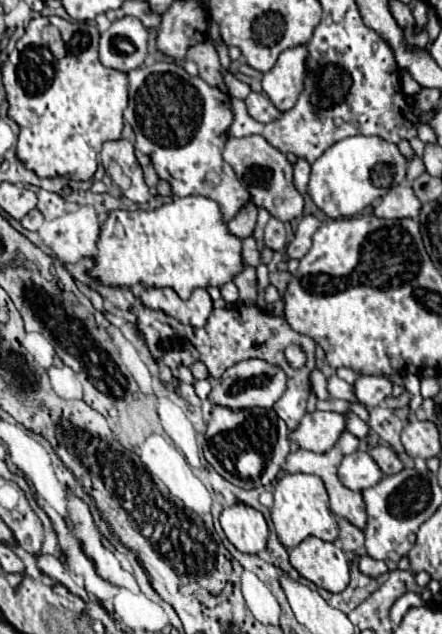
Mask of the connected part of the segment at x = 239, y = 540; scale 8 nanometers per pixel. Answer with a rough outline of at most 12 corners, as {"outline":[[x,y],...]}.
{"outline":[[234,503],[220,523],[238,551],[266,549],[268,525],[258,509]]}

